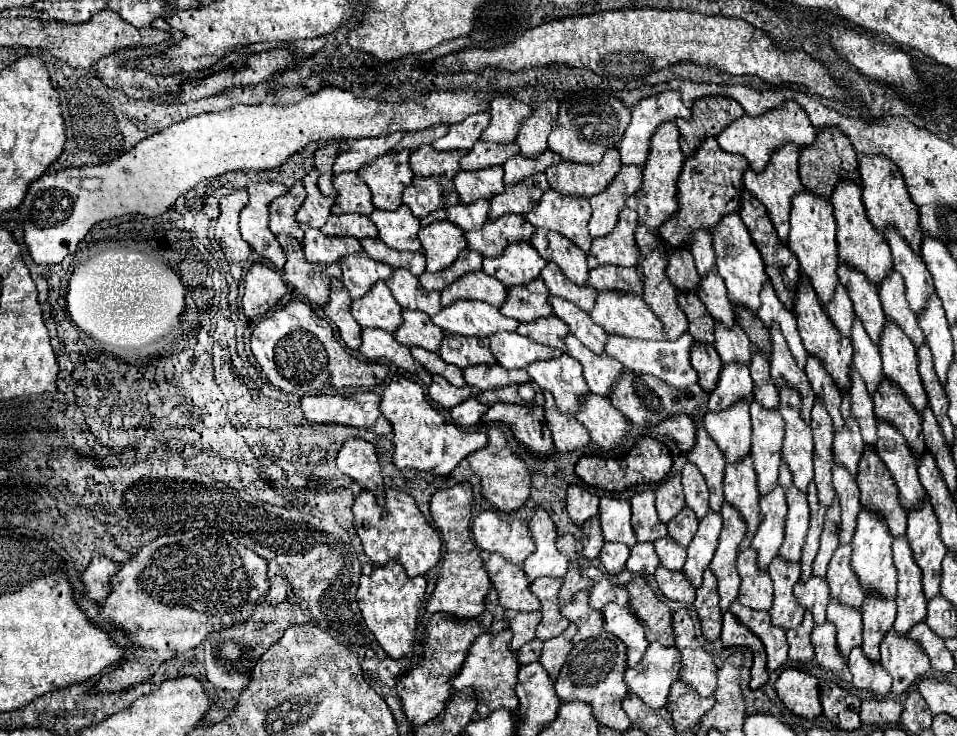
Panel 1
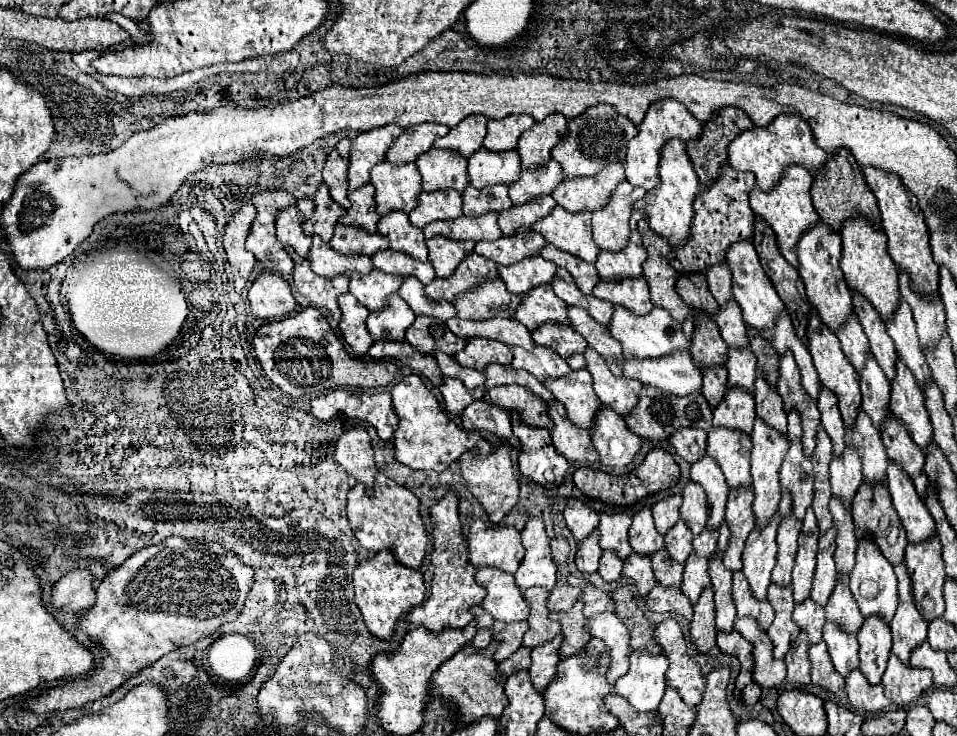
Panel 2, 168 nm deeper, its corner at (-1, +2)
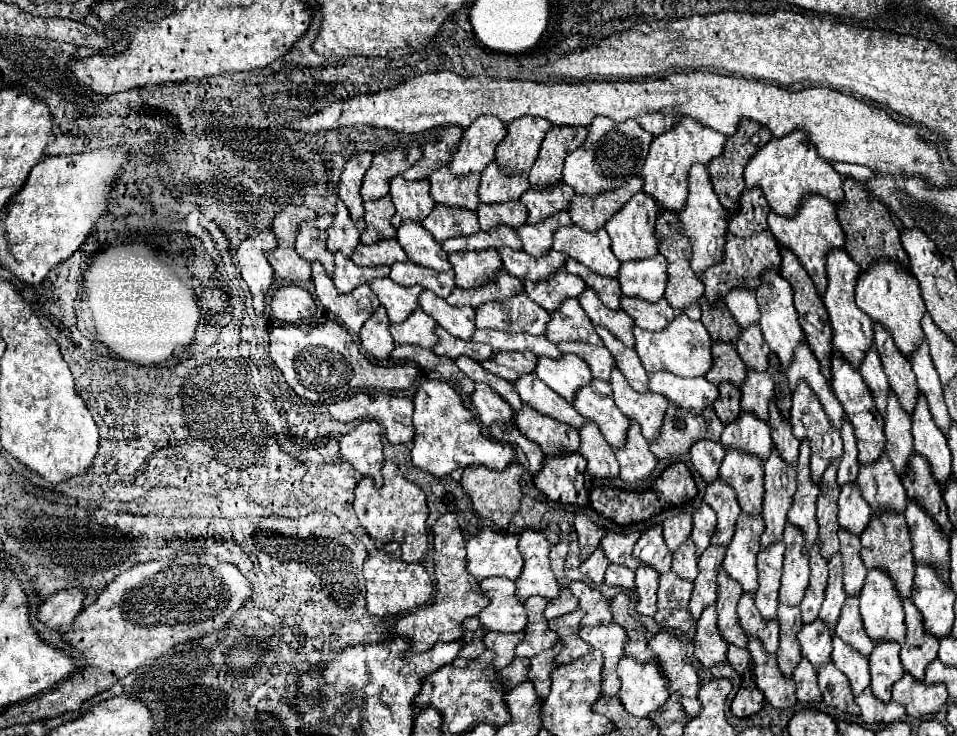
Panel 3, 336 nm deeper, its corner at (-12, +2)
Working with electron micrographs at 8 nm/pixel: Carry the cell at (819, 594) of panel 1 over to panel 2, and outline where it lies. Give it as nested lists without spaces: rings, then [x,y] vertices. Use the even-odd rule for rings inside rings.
[[[804,600],[804,604],[796,604],[794,608],[794,622],[800,630],[808,634],[808,644],[816,644],[822,640],[822,626],[824,626],[824,608],[812,604],[812,600]]]

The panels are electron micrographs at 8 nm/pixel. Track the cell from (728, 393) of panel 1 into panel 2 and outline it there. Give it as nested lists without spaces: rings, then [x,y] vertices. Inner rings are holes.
[[[728,386],[722,404],[714,408],[714,428],[730,428],[740,430],[744,434],[752,434],[754,420],[754,396],[742,388]]]

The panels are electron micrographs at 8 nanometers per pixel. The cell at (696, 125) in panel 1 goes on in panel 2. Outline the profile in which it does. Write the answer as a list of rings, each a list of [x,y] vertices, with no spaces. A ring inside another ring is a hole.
[[[734,106],[720,110],[708,124],[704,124],[704,136],[686,144],[688,156],[702,186],[712,186],[718,180],[722,168],[728,160],[728,144],[740,136],[744,130],[754,128],[752,120]]]

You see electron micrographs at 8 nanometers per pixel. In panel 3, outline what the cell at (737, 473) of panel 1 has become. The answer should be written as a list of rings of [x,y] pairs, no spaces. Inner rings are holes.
[[[743,512],[735,526],[735,536],[727,546],[723,560],[725,572],[737,580],[745,592],[757,590],[757,568],[755,556],[761,550],[759,538],[763,534],[763,516]]]

